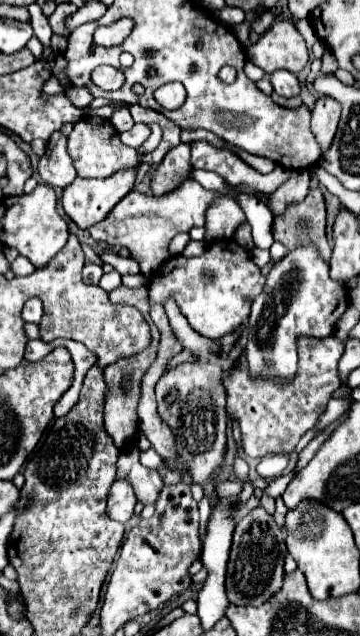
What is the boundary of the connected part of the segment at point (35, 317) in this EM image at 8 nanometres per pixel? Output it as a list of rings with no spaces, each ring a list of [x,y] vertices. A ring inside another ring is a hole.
[[[32,297],[24,303],[24,309],[22,309],[22,319],[26,323],[40,323],[42,319],[42,301],[38,297]]]

